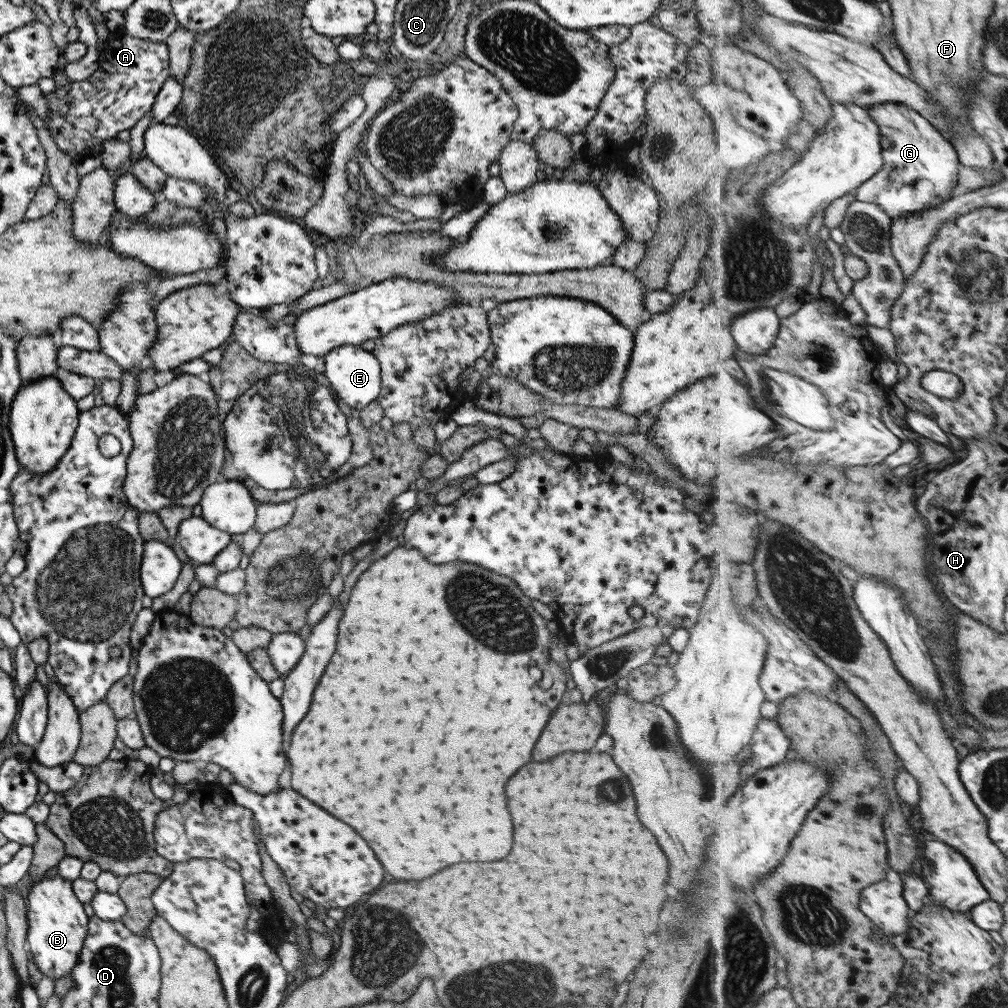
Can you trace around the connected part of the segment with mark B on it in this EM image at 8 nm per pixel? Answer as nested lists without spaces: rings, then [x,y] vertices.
[[[54,873],[34,883],[27,898],[27,944],[28,950],[33,954],[32,959],[36,962],[38,970],[53,978],[55,981],[61,976],[70,975],[72,968],[80,960],[80,951],[84,946],[88,934],[89,916],[84,911],[84,903],[74,894],[73,882]]]

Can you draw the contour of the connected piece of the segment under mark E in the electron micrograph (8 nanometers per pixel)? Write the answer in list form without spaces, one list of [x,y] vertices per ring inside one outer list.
[[[345,345],[332,349],[325,357],[324,376],[336,394],[352,408],[361,409],[377,400],[381,391],[381,366],[378,359],[358,345]]]

